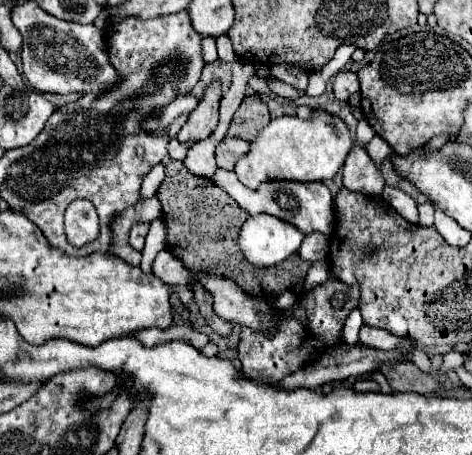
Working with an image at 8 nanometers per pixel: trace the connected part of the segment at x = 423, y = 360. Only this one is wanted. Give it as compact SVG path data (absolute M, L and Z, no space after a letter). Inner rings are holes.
M419 347L411 351L411 363L415 363L415 365L417 365L421 371L425 371L425 373L429 373L429 371L431 371L431 361L429 361L427 353L425 353L425 351L421 351Z

